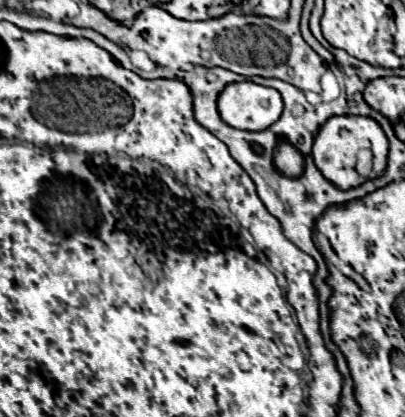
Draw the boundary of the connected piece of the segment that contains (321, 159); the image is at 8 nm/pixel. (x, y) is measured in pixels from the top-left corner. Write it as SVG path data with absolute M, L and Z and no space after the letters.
M344 115L344 117L332 117L320 127L320 131L314 137L312 155L314 155L314 163L320 169L320 173L330 183L334 183L338 189L346 191L346 189L358 187L366 181L356 171L356 153L360 149L370 149L374 153L374 177L380 177L386 171L386 157L388 157L388 139L386 139L382 127L368 117Z

